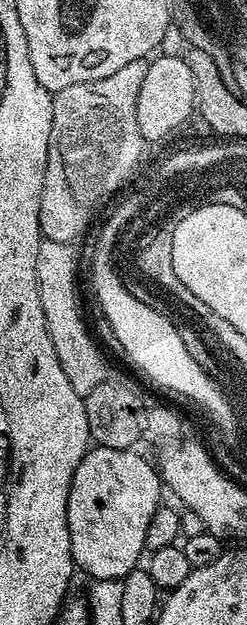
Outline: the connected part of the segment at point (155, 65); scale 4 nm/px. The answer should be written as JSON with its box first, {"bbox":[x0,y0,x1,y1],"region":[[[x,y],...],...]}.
{"bbox":[138,56,197,143],"region":[[[153,56],[148,61],[146,79],[142,82],[142,91],[138,91],[138,131],[142,131],[145,143],[164,141],[175,129],[183,130],[183,125],[193,120],[197,110],[194,75],[190,75],[187,60],[183,56],[160,56]]]}

